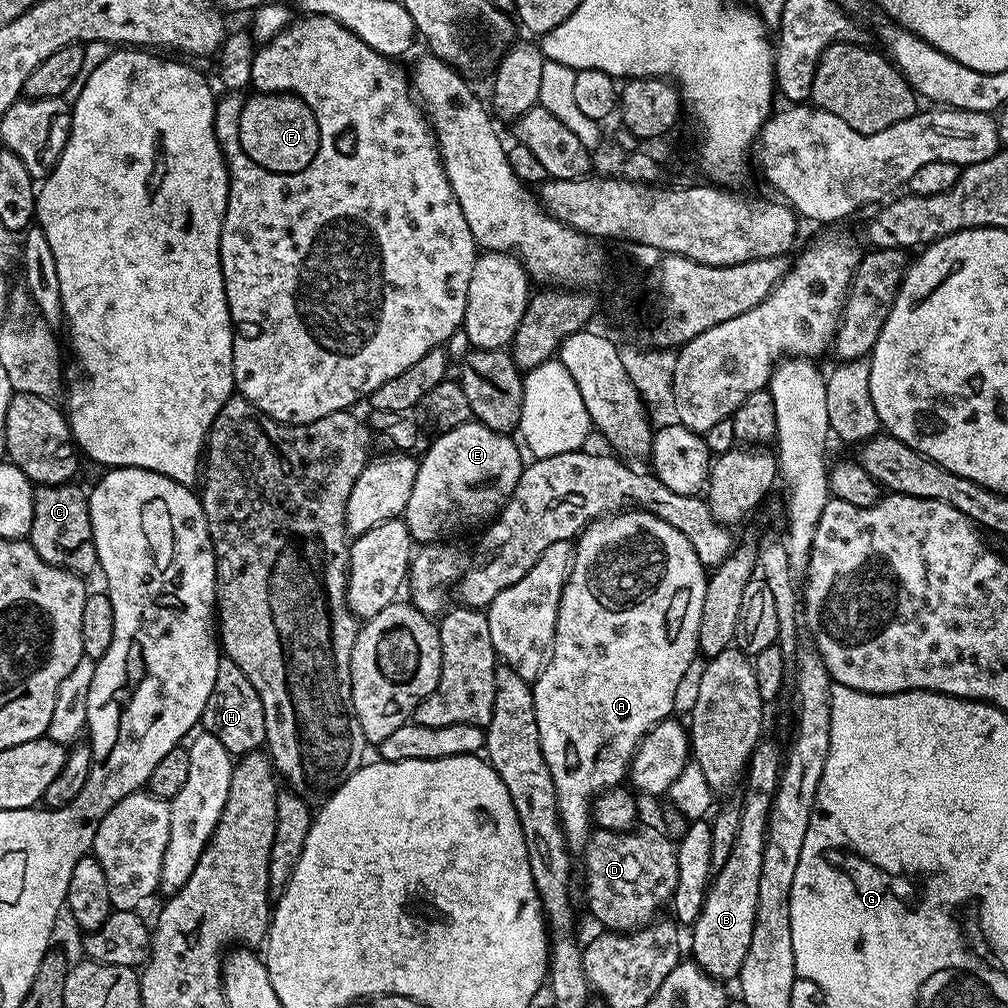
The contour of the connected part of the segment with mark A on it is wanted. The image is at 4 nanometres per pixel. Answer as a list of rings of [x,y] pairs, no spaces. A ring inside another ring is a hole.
[[[625,510],[610,516],[601,516],[592,521],[580,533],[574,544],[572,553],[572,568],[568,572],[568,581],[564,584],[562,598],[558,606],[558,622],[554,630],[552,650],[548,654],[548,662],[540,672],[540,677],[531,685],[534,700],[534,714],[537,715],[538,738],[541,742],[541,752],[546,766],[549,767],[550,778],[553,779],[557,794],[557,810],[560,811],[561,829],[564,831],[565,842],[573,853],[580,854],[586,845],[588,837],[594,831],[594,813],[592,802],[607,788],[614,788],[625,783],[630,772],[632,756],[643,740],[644,735],[655,724],[673,715],[672,707],[676,704],[676,695],[680,692],[680,683],[692,664],[692,659],[698,656],[699,624],[702,622],[703,599],[706,596],[709,577],[706,575],[704,563],[694,554],[694,546],[670,522],[658,518],[649,512]]]

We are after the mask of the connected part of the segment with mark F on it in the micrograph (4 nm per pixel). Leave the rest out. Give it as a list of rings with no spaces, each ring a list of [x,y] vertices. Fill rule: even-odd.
[[[256,92],[244,100],[240,145],[258,166],[271,172],[301,172],[314,162],[320,149],[320,127],[310,106],[290,92]]]

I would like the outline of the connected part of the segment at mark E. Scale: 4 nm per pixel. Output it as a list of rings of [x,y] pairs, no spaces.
[[[471,420],[440,435],[419,461],[414,489],[402,517],[418,544],[437,543],[464,528],[495,517],[517,485],[524,465],[507,434],[496,433]]]

